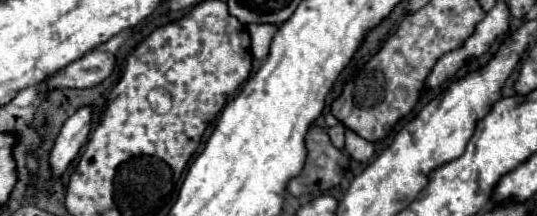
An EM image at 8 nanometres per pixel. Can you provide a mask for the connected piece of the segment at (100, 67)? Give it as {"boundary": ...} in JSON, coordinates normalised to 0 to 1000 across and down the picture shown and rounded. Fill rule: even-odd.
{"boundary":[[[177,227],[155,255],[151,273],[128,292],[114,329],[106,329],[99,356],[80,375],[73,403],[76,421],[114,412],[114,403],[143,403],[143,412],[177,403],[181,384],[188,384],[192,366],[207,347],[210,310],[214,310],[210,245],[192,245]]]}

